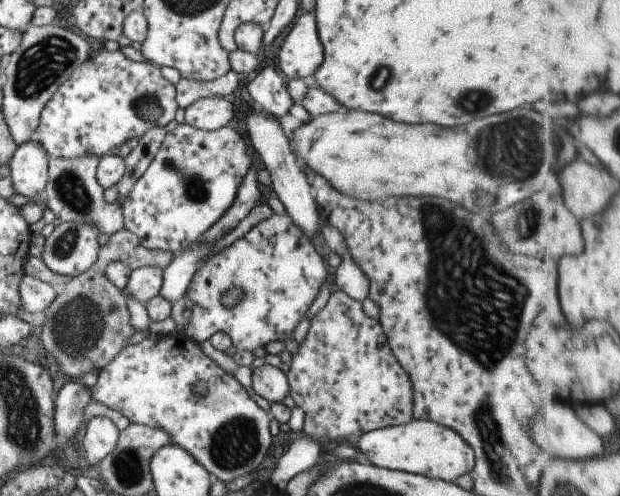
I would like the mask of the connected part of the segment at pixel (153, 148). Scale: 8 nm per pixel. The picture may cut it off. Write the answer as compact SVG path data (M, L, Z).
M159 126L146 131L138 139L138 144L131 153L124 159L126 170L119 183L116 183L118 201L115 204L119 205L120 208L132 192L135 182L147 171L149 164L159 151L166 133L164 127L160 128Z

